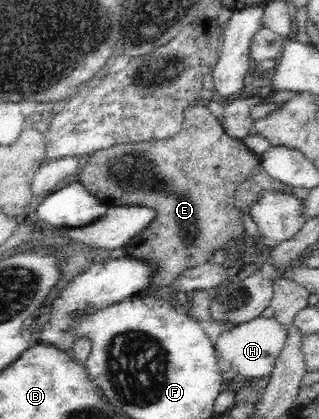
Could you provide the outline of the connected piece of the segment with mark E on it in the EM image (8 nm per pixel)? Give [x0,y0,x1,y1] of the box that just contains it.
[77,106,259,288]

